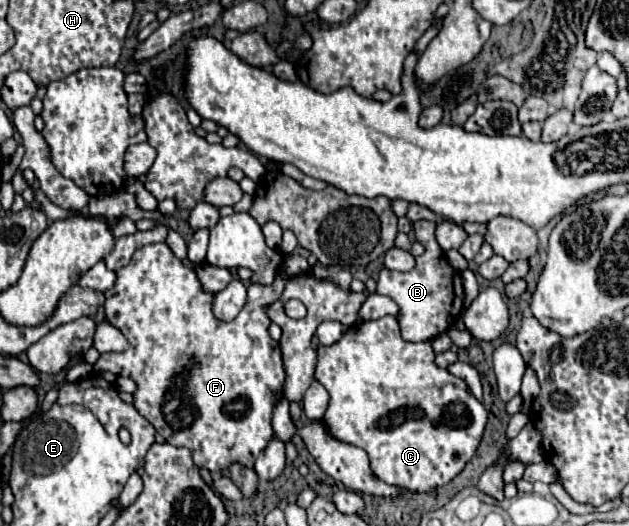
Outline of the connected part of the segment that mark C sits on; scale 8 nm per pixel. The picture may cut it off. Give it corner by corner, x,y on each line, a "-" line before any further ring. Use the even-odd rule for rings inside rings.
393,315
351,325
337,343
319,347
317,357
315,379
331,395
329,411
323,417
329,435
367,451
371,469
381,481
417,493
433,491
449,483
477,451
488,422
486,407
471,398
473,395
462,379
435,365
429,341
403,341

